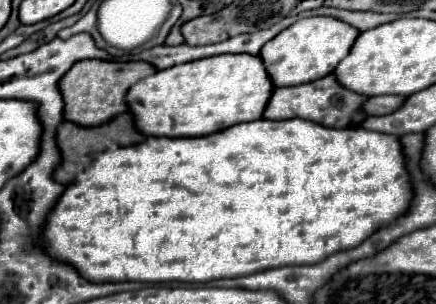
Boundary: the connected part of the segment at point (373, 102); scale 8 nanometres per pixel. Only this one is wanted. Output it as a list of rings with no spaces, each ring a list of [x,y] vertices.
[[[377,95],[377,97],[369,97],[365,103],[367,105],[363,105],[363,109],[369,115],[387,115],[391,111],[397,111],[405,103],[405,97],[401,97],[401,95]]]

